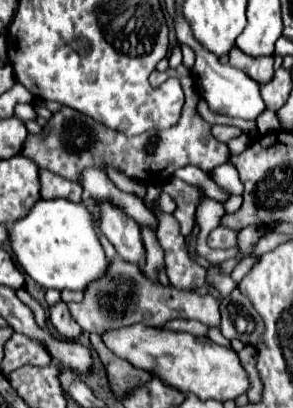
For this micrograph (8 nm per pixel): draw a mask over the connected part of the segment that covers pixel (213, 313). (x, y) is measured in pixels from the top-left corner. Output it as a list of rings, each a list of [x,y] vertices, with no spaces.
[[[112,259],[106,277],[94,281],[86,293],[82,303],[68,305],[74,321],[88,333],[102,333],[114,327],[126,327],[134,323],[144,323],[150,327],[162,327],[168,319],[198,319],[204,325],[220,325],[218,299],[208,295],[198,295],[194,291],[180,291],[174,287],[162,287],[160,283],[152,283],[144,277],[138,265],[126,263],[122,259]]]

